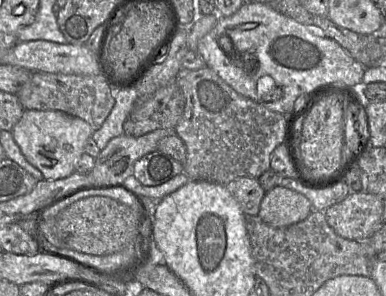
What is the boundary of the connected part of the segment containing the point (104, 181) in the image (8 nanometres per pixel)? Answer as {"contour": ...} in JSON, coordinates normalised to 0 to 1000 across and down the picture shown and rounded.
{"contour":[[[407,436],[370,459],[316,453],[288,470],[246,534],[244,568],[228,584],[244,632],[267,632],[321,611],[345,591],[347,554],[399,514],[415,473],[456,453],[451,436]]]}

